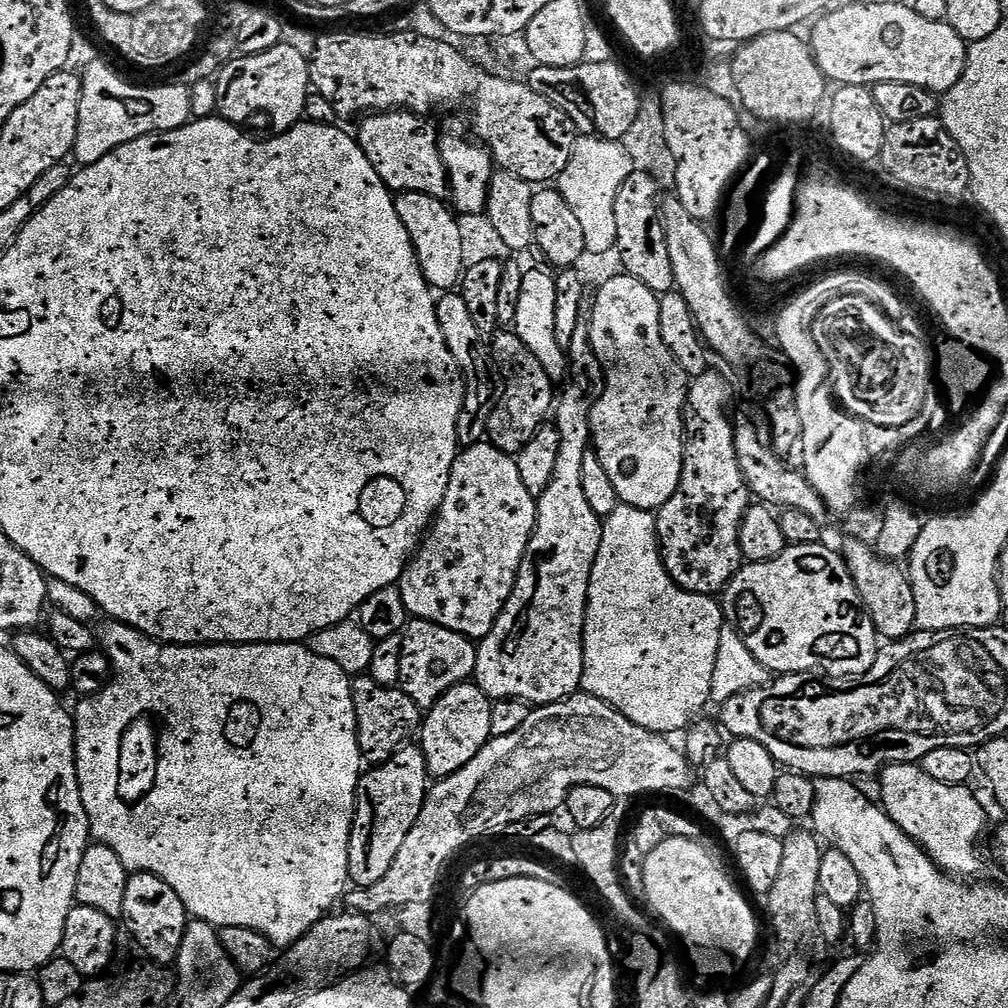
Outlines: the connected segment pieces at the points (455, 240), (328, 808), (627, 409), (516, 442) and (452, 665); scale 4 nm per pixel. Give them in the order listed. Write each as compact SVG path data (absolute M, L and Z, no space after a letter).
M421 192L399 193L395 201L398 218L402 218L402 226L406 226L410 234L426 282L433 290L455 289L466 271L462 252L462 230L459 228L457 213L441 197Z
M119 622L109 623L109 628L102 634L102 651L108 655L112 663L114 673L111 681L94 696L81 699L80 705L74 708L74 719L76 721L76 769L78 770L78 782L84 809L88 815L88 827L91 835L99 843L110 846L128 868L129 873L150 872L162 877L182 898L184 909L188 911L189 917L207 920L209 924L217 926L231 926L242 924L255 926L261 930L268 928L280 928L284 936L288 936L295 926L296 920L300 920L301 929L307 930L312 925L323 920L325 916L333 911L332 896L343 897L349 887L348 879L348 843L352 837L352 823L356 817L356 791L360 785L362 775L362 757L358 746L358 730L356 729L356 711L354 710L354 698L352 697L352 680L348 673L338 666L338 662L330 662L330 658L322 658L311 652L303 643L295 644L162 644L153 640L151 636L132 628L128 624Z
M627 274L612 276L600 288L592 304L590 331L592 349L606 369L606 383L592 408L592 443L596 456L606 466L621 504L655 513L674 494L684 476L686 445L686 373L666 346L660 329L660 301L638 278Z
M500 330L491 337L490 356L499 375L500 372L504 375L504 384L502 380L502 391L496 401L496 410L488 423L487 435L491 443L503 453L517 456L545 424L547 416L544 415L553 411L554 381L546 374L542 362L538 362L538 358L530 354L526 342L522 342L515 330Z
M415 618L409 619L402 635L404 645L399 687L421 710L435 706L446 690L465 683L475 673L477 645L467 636L429 620Z

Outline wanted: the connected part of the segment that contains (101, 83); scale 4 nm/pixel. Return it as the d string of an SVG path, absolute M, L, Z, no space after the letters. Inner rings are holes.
M104 60L94 61L82 72L82 79L84 90L74 149L77 165L93 164L126 142L134 142L153 132L169 132L193 119L192 94L187 84L173 82L157 88L139 88L123 80Z

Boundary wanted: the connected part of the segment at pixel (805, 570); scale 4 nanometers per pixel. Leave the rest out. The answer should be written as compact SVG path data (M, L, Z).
M824 542L819 544L794 544L782 554L778 554L778 558L774 558L770 562L758 562L757 564L745 563L736 571L734 578L723 590L722 607L725 617L732 618L732 615L736 612L735 627L746 642L750 654L754 654L754 658L758 658L758 662L762 662L762 666L768 669L769 673L818 672L835 678L837 676L860 676L864 672L868 672L870 666L874 666L878 651L878 643L876 644L878 633L875 622L872 620L871 614L863 602L863 598L858 594L858 586L850 574L848 564L844 560L843 555L837 549L835 552L834 549L827 548L826 545L827 543Z

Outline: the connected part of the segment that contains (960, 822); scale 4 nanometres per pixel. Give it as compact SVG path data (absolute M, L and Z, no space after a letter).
M919 763L890 764L879 773L882 807L892 821L927 852L937 868L953 878L976 878L984 868L976 843L988 824L988 816L971 787L943 784L924 772Z

